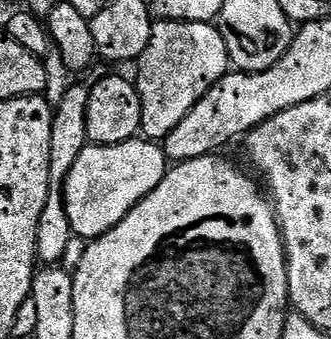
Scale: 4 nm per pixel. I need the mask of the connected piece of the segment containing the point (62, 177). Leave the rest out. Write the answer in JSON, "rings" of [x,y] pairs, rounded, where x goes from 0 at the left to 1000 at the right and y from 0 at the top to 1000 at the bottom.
{"rings":[[[227,242],[205,260],[181,307],[160,319],[160,389],[148,437],[151,560],[139,581],[133,622],[124,625],[121,658],[112,661],[109,764],[127,782],[169,782],[187,770],[202,720],[218,696],[205,625],[193,608],[190,555],[205,513],[230,481],[233,460],[269,425],[263,416],[263,330],[272,257]]]}

